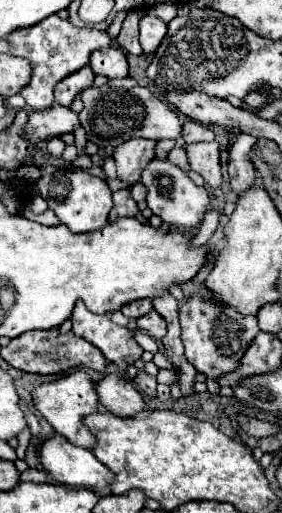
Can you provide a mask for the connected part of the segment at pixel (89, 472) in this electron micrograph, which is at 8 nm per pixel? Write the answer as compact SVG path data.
M61 434L51 436L49 440L43 442L41 446L41 464L47 472L51 472L51 476L65 486L73 486L73 488L89 488L93 492L97 492L99 496L109 496L111 492L111 482L113 482L113 472L101 464L95 454L87 448L75 446L69 440L65 440Z

